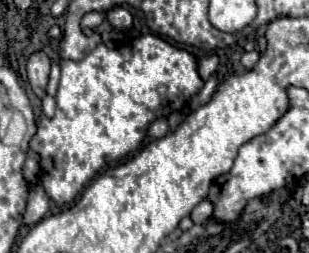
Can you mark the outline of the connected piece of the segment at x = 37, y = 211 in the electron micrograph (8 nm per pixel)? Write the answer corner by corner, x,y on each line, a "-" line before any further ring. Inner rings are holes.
40,183
30,187
30,197
28,197
28,207
24,213
24,223
26,225
36,225
48,211
50,199
46,197
46,191

